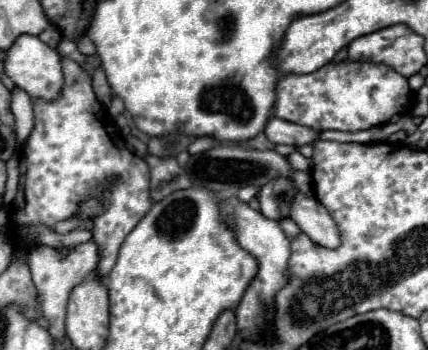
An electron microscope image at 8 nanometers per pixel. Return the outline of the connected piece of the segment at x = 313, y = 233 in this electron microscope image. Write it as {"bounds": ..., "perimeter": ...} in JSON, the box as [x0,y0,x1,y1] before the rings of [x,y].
{"bounds":[291,193,341,249],"perimeter":[[[297,193],[295,203],[291,205],[291,219],[317,245],[327,247],[327,249],[337,249],[341,245],[337,223],[331,219],[327,209],[317,199],[313,199],[313,197],[309,199],[309,197]]]}

